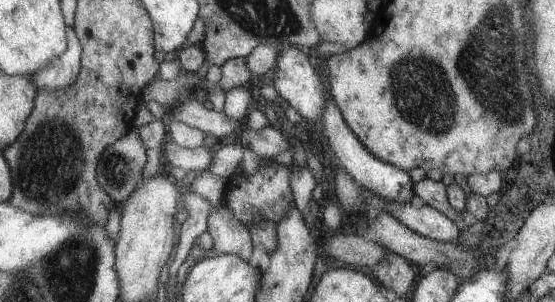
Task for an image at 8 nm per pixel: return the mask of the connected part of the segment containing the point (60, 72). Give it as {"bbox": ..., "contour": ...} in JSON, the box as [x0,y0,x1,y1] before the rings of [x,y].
{"bbox":[34,25,83,89],"contour":[[[67,25],[68,50],[57,59],[52,59],[48,67],[36,71],[34,83],[39,89],[68,89],[80,76],[83,61],[83,46],[76,29]]]}

